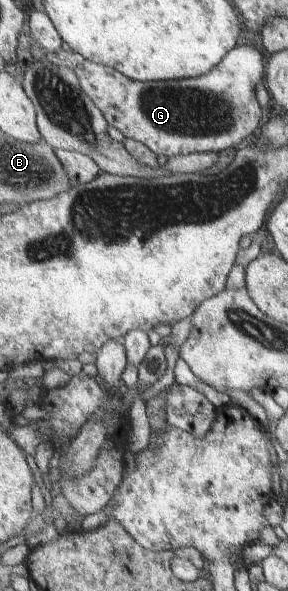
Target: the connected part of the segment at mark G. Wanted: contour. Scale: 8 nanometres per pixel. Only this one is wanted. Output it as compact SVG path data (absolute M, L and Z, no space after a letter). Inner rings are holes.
M31 38L31 42L31 56L34 58L34 63L54 62L57 66L66 66L74 70L76 76L80 78L82 90L96 102L96 106L102 110L112 127L118 129L125 137L146 144L156 155L165 156L168 160L171 157L198 152L218 153L228 148L234 149L248 136L252 137L254 132L260 129L262 118L267 116L256 98L256 86L262 83L264 78L264 56L250 41L246 46L230 50L224 60L214 70L210 70L209 74L185 80L154 82L134 81L113 67L87 60L82 54L68 50L66 44L58 52L46 52L34 42L34 38Z

